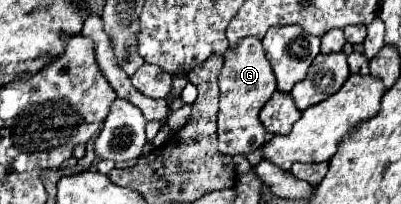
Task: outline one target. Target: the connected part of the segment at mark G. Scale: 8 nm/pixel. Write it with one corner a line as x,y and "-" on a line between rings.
244,37
234,51
224,55
224,67
218,77
220,109
218,109
218,149
226,155
248,155
264,145
266,129
258,119
260,109
276,91
276,77
256,37

